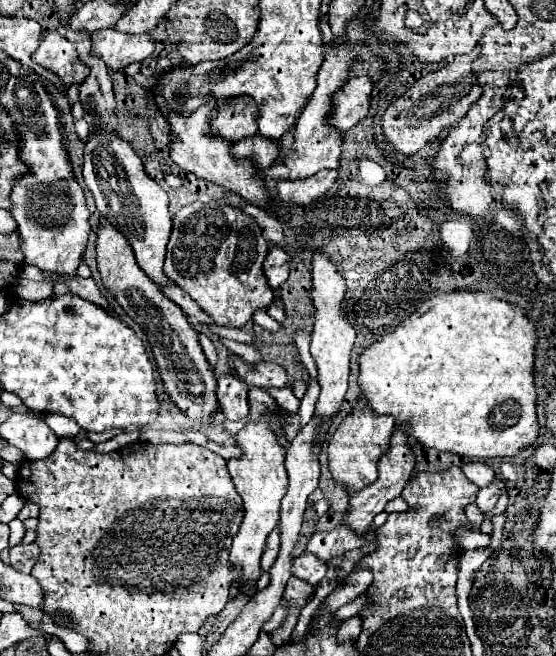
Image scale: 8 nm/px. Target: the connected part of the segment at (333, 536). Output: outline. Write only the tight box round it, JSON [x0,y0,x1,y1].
[307,525,373,563]

